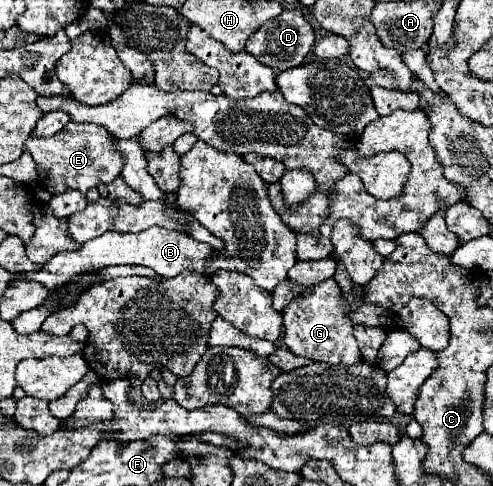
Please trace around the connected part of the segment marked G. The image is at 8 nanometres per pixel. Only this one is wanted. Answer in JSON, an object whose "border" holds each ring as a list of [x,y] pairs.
{"border":[[[325,279],[309,291],[309,295],[301,295],[287,303],[281,311],[283,315],[283,343],[293,355],[307,357],[311,361],[325,361],[325,363],[345,363],[355,365],[361,361],[361,353],[357,349],[353,337],[353,325],[349,323],[347,305],[341,299],[341,289],[333,279]]]}

